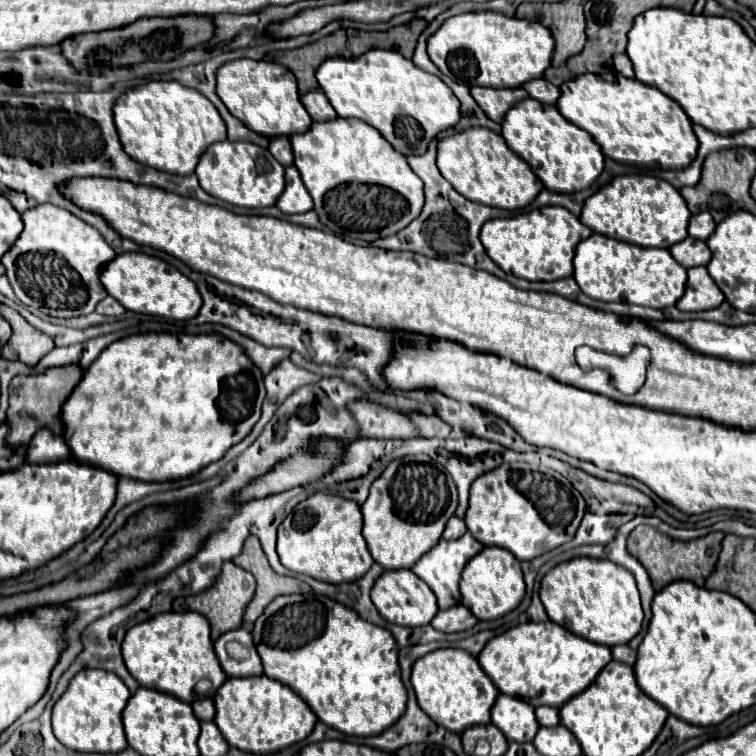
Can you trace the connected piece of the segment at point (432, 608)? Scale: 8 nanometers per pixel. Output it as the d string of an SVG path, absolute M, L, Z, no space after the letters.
M387 570L383 572L373 588L371 588L371 600L375 604L375 608L379 610L379 614L391 622L391 624L399 624L399 626L425 626L433 620L433 616L437 614L437 600L435 594L431 592L431 588L411 570Z

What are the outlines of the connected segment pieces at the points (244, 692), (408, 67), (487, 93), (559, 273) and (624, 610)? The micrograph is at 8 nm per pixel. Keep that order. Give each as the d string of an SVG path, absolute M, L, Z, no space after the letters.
M261 674L249 678L227 678L215 692L215 724L229 742L243 752L273 754L299 740L305 740L317 722L311 708L285 684Z
M369 50L359 58L329 58L317 70L319 86L323 88L325 96L333 104L339 116L343 118L359 118L369 126L377 128L383 138L403 156L411 154L425 154L429 142L443 130L455 126L461 118L461 102L451 92L451 88L437 76L423 72L411 60L403 58L395 50Z
M473 86L471 88L471 96L477 100L477 104L485 110L485 114L495 120L501 122L505 112L517 102L517 96L513 94L511 88L481 88L481 86Z
M545 206L515 218L493 218L481 228L489 258L507 274L525 280L559 280L573 274L575 246L593 234L591 228L563 206Z
M573 558L561 562L543 576L539 596L549 620L585 640L617 646L627 644L641 630L643 610L635 578L629 570L613 564L611 560Z

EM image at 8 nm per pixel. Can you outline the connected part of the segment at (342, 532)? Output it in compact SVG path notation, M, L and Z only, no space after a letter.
M313 494L281 522L277 530L277 554L281 564L311 578L339 584L361 578L373 564L361 536L361 510L353 500L333 494Z

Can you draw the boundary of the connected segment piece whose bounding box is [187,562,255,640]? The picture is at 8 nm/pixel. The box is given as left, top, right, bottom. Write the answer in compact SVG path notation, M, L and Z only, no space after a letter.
M225 562L221 568L221 576L217 576L217 584L213 584L213 588L207 588L205 592L199 592L197 596L189 596L187 604L189 604L189 610L195 610L209 620L211 638L217 640L223 632L229 632L241 626L243 610L253 598L253 594L255 594L255 578L247 570L235 566L233 562Z

